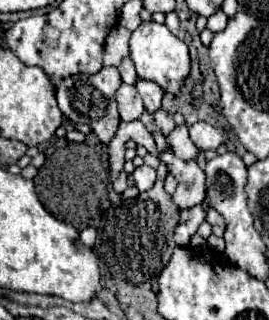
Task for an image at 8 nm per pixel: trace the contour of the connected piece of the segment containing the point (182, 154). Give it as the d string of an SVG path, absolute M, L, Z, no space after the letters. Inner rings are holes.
M186 125L176 127L176 129L166 137L166 141L168 141L172 153L174 153L176 157L184 159L184 161L192 161L192 159L196 159L198 153L200 153L198 147L190 141L190 137L188 137L188 127L186 127Z

